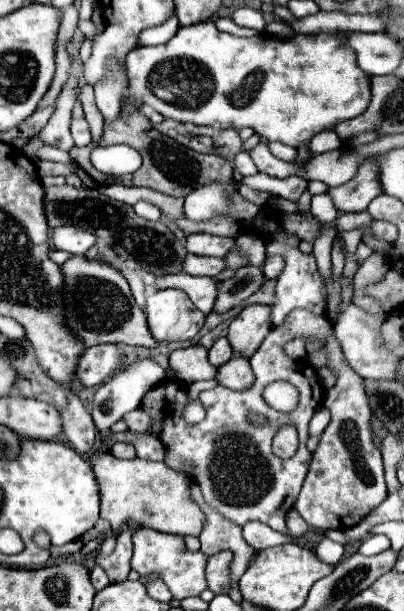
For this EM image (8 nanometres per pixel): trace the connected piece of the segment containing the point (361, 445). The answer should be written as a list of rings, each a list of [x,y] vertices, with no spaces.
[[[333,334],[325,346],[329,350],[329,368],[339,374],[339,380],[331,390],[327,390],[325,408],[331,412],[331,422],[321,434],[319,446],[313,452],[309,472],[295,508],[309,526],[323,530],[343,530],[359,524],[367,512],[371,512],[387,498],[387,484],[383,478],[381,452],[371,442],[371,408],[363,390],[363,378],[343,362],[339,344]]]

